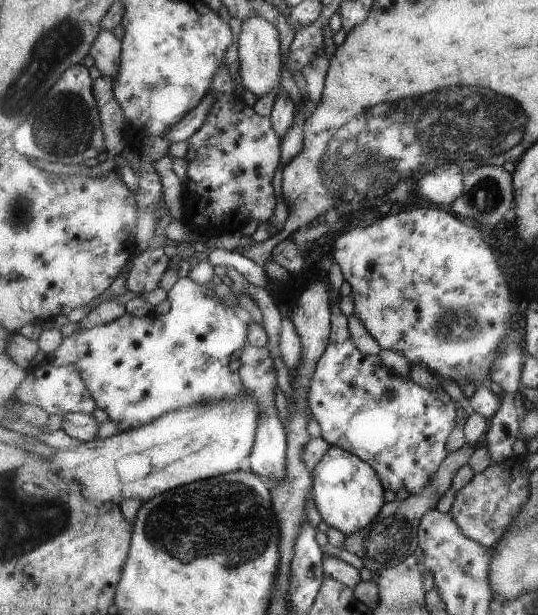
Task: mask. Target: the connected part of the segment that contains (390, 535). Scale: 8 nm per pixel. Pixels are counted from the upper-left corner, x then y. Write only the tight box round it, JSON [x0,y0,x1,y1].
[343,444,476,572]

